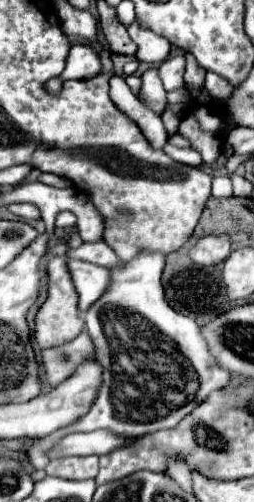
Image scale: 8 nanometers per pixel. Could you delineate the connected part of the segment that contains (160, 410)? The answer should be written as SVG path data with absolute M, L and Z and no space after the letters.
M140 254L138 258L126 262L122 270L112 270L110 290L94 306L90 306L86 314L82 314L90 340L96 348L96 356L104 366L104 384L92 410L84 418L74 422L70 430L92 432L108 428L116 434L144 436L162 428L174 428L198 404L202 404L210 392L222 390L230 382L234 382L232 372L218 366L216 360L210 356L200 326L192 318L186 318L168 306L160 282L162 270L162 254Z

